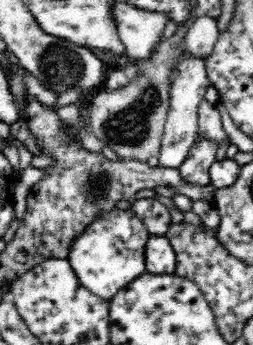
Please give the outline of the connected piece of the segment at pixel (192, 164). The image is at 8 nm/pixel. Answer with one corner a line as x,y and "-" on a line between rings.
197,139
190,147
185,161
177,168
181,179
198,186
211,184
209,168
216,160
218,148
218,143
212,139

